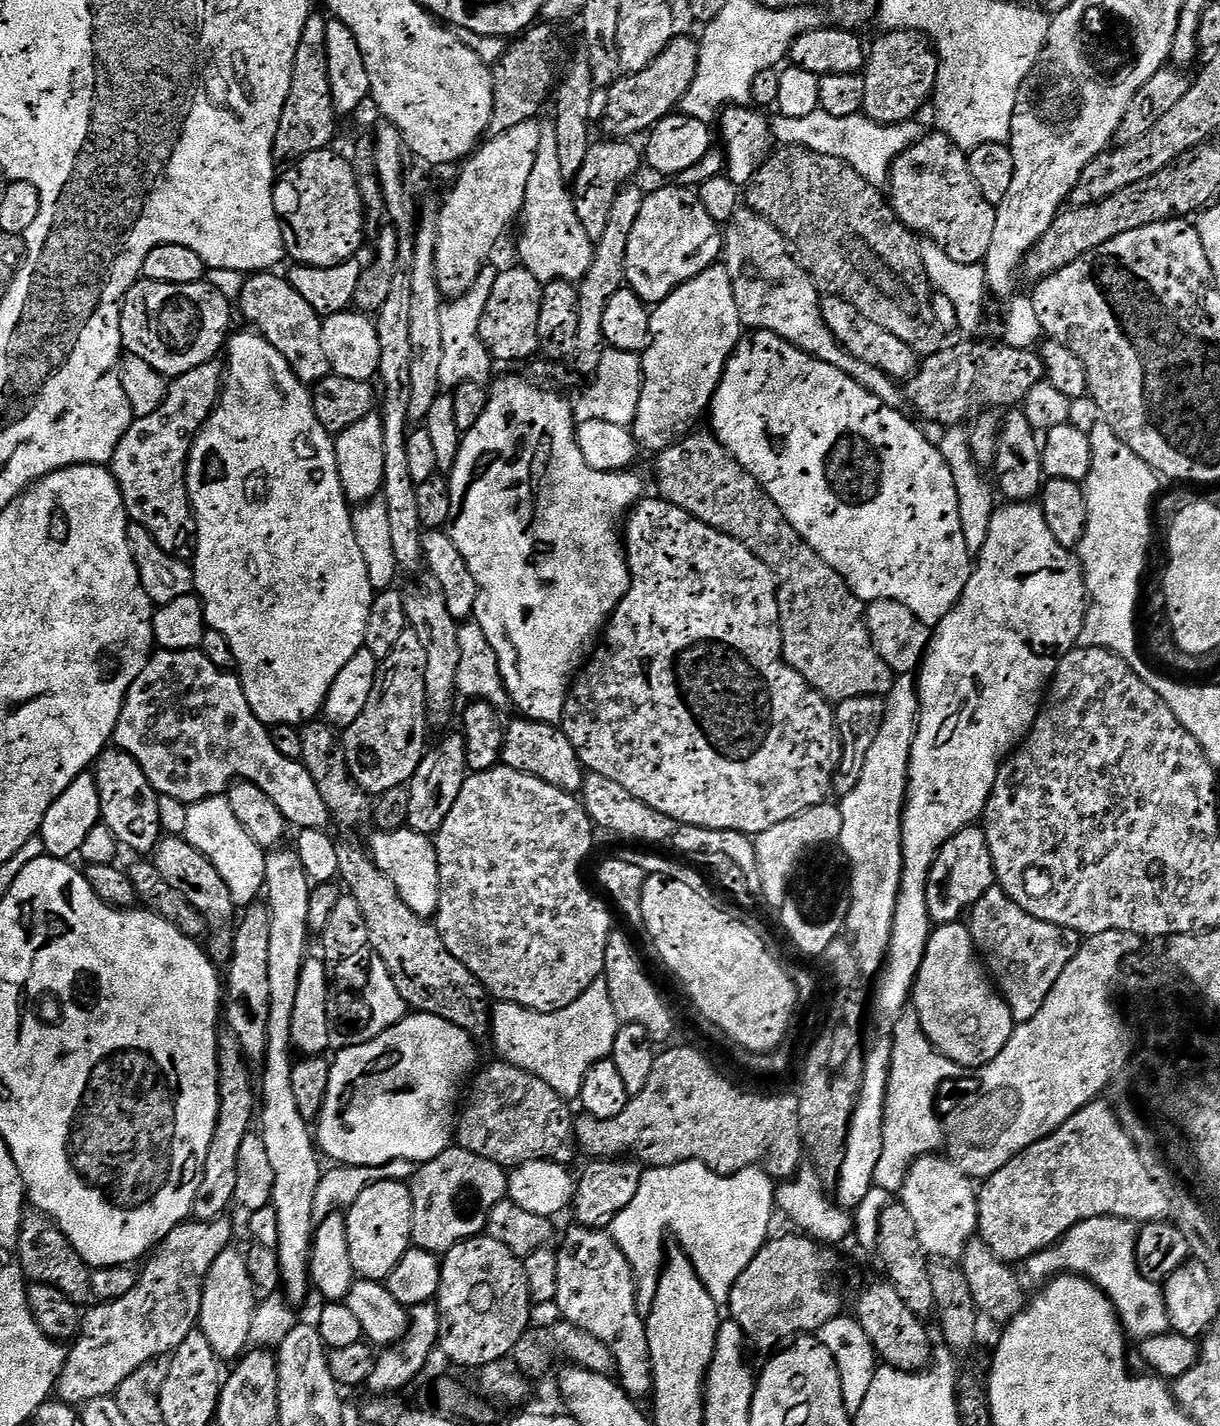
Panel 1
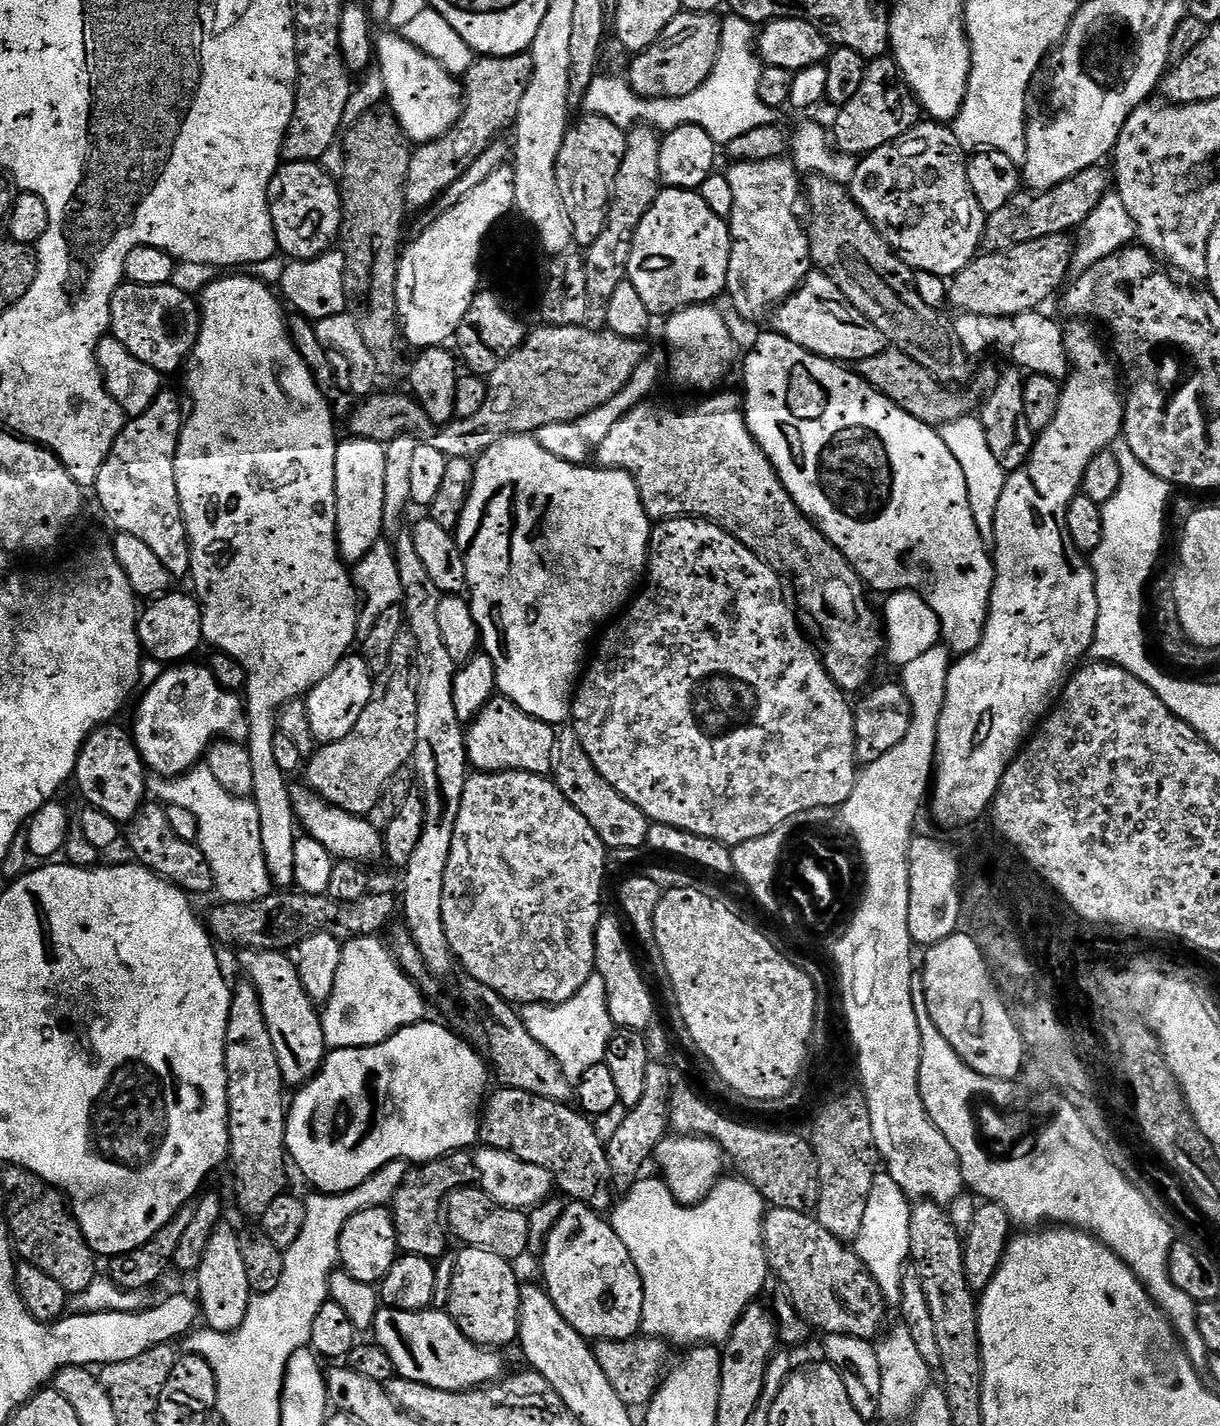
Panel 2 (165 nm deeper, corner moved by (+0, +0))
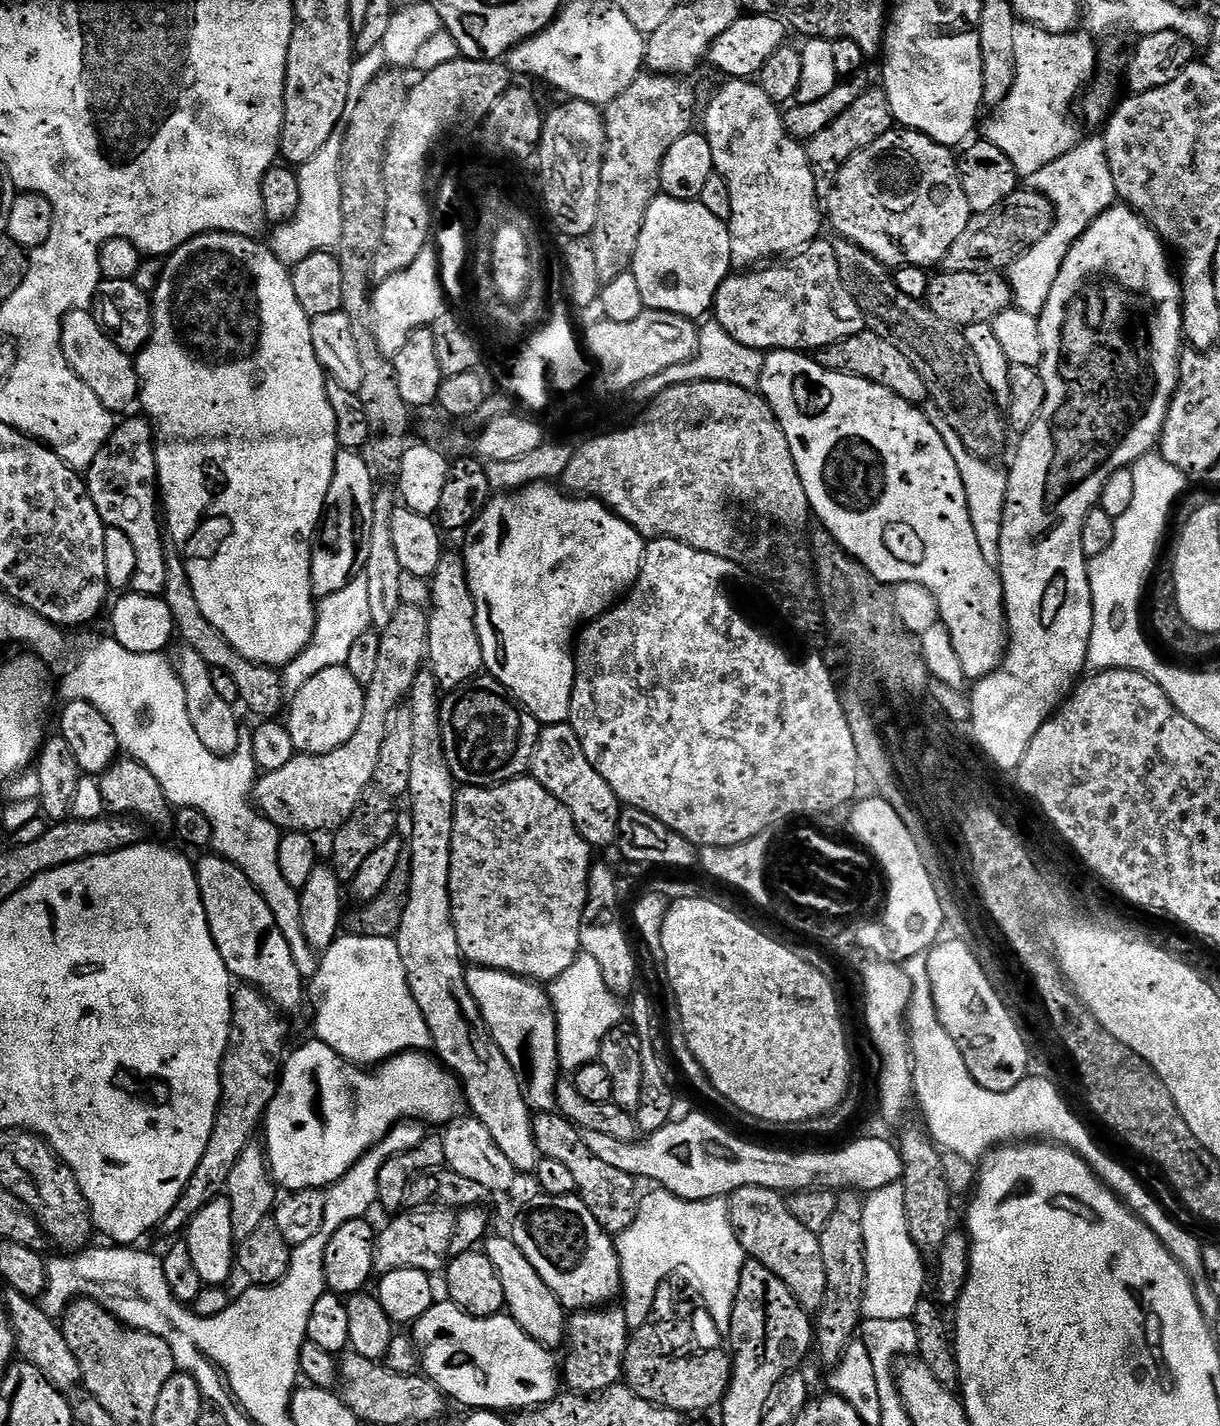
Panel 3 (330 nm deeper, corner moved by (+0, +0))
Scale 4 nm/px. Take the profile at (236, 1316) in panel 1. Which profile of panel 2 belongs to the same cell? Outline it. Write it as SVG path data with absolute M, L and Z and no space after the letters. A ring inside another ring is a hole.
M228 1222L221 1223L210 1238L206 1250L202 1254L202 1262L194 1273L196 1288L200 1291L198 1303L205 1325L219 1332L232 1332L242 1326L242 1318L246 1318L246 1310L254 1295L250 1282L246 1282L246 1266L242 1262L240 1237L237 1229L231 1228Z

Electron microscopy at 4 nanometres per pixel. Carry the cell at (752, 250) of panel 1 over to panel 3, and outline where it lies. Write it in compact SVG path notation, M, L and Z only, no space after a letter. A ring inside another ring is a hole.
M732 78L716 92L716 97L708 104L708 109L703 109L702 120L704 116L703 135L708 137L710 146L712 147L712 163L715 171L723 176L728 184L730 200L733 206L733 214L730 221L727 222L728 229L732 232L732 262L737 269L748 270L753 266L763 265L771 256L780 256L776 258L784 258L789 254L795 254L808 247L813 240L821 235L820 220L822 224L822 204L816 201L816 176L813 165L808 159L805 145L801 141L795 140L793 136L789 136L788 131L784 129L784 118L781 109L773 104L772 100L766 94L766 90L760 88L759 83L753 82L748 78Z

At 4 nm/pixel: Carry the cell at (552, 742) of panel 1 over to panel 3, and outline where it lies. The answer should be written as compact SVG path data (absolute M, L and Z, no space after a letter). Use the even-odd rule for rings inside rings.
M486 675L452 696L456 696L452 700L452 713L444 710L440 714L444 754L448 757L452 779L474 788L490 788L507 780L521 779L531 769L536 739L542 731L540 721L531 712L517 707L499 679L491 680Z

